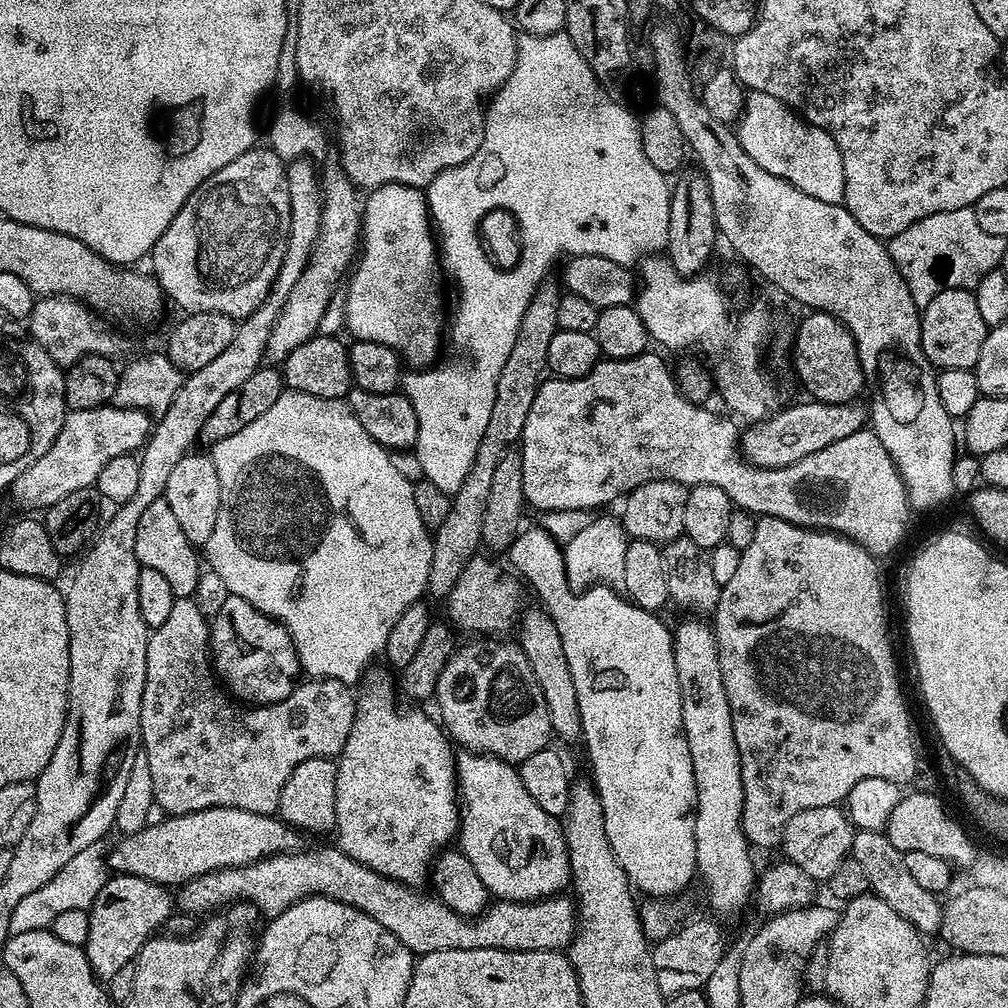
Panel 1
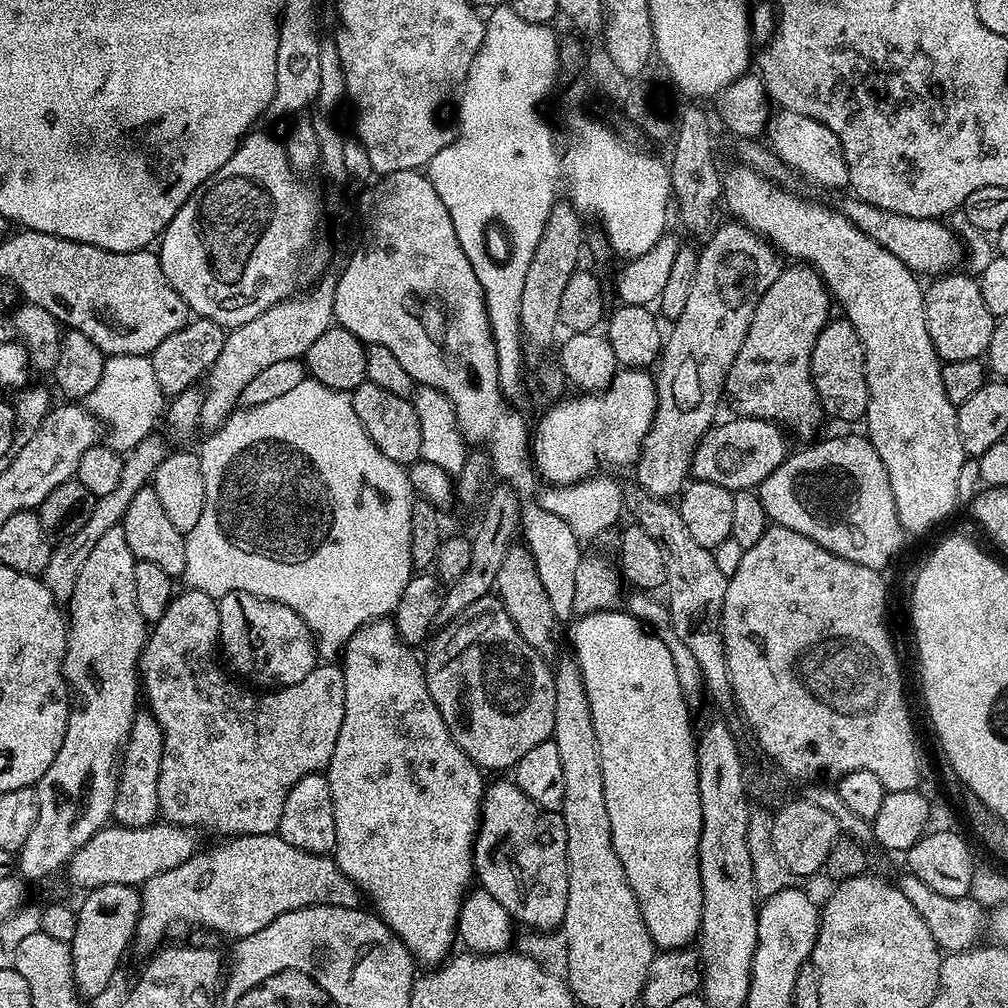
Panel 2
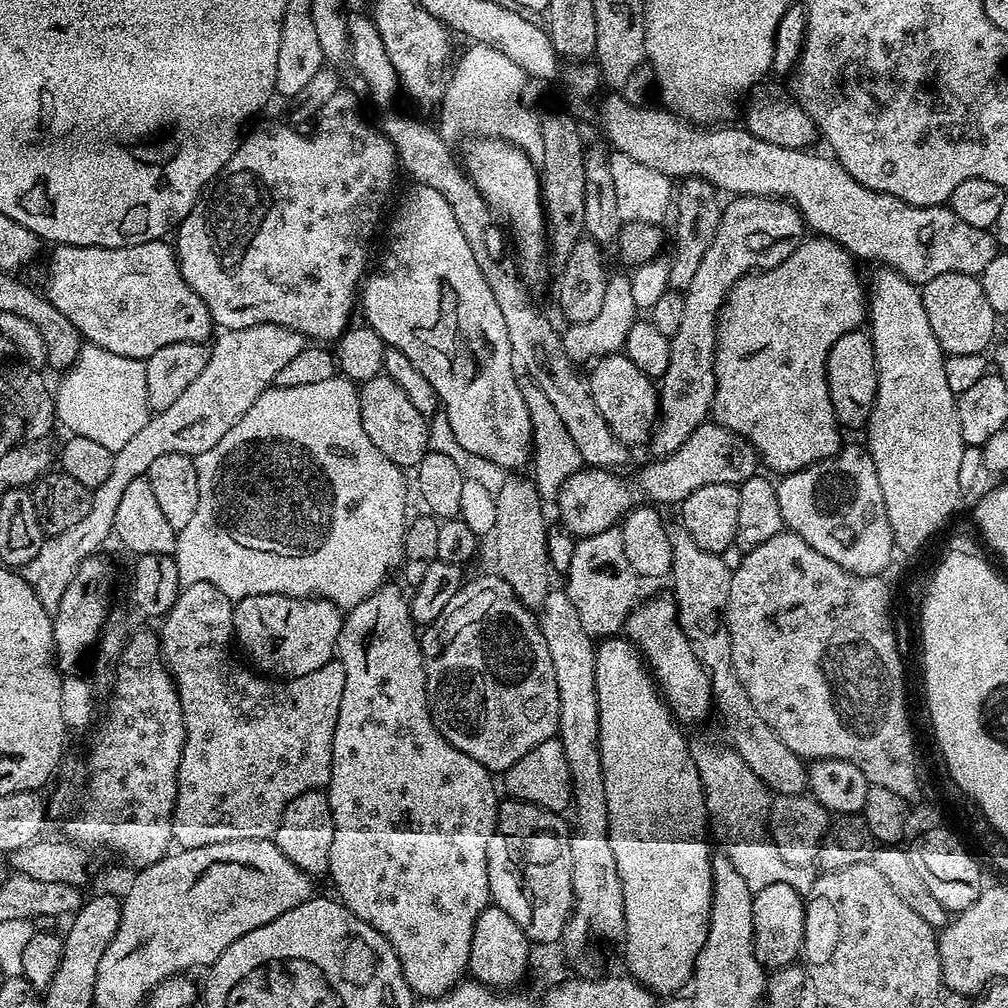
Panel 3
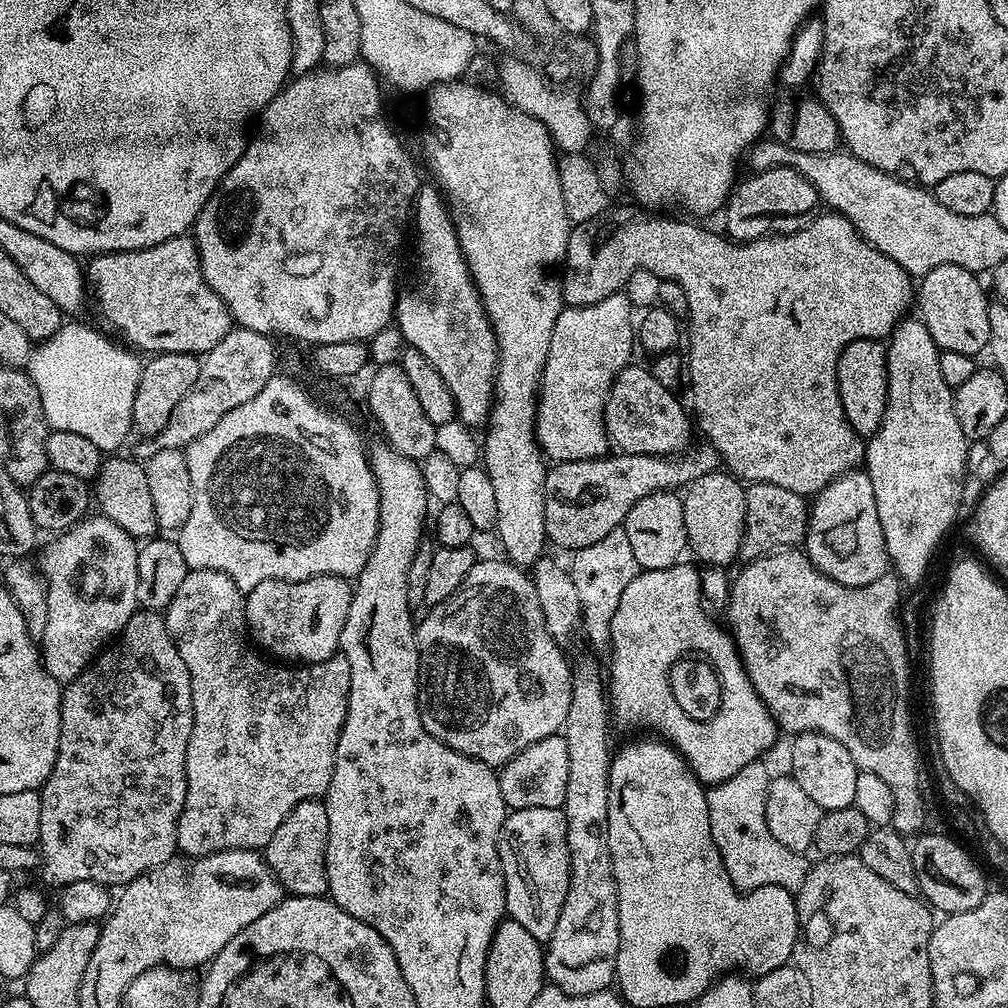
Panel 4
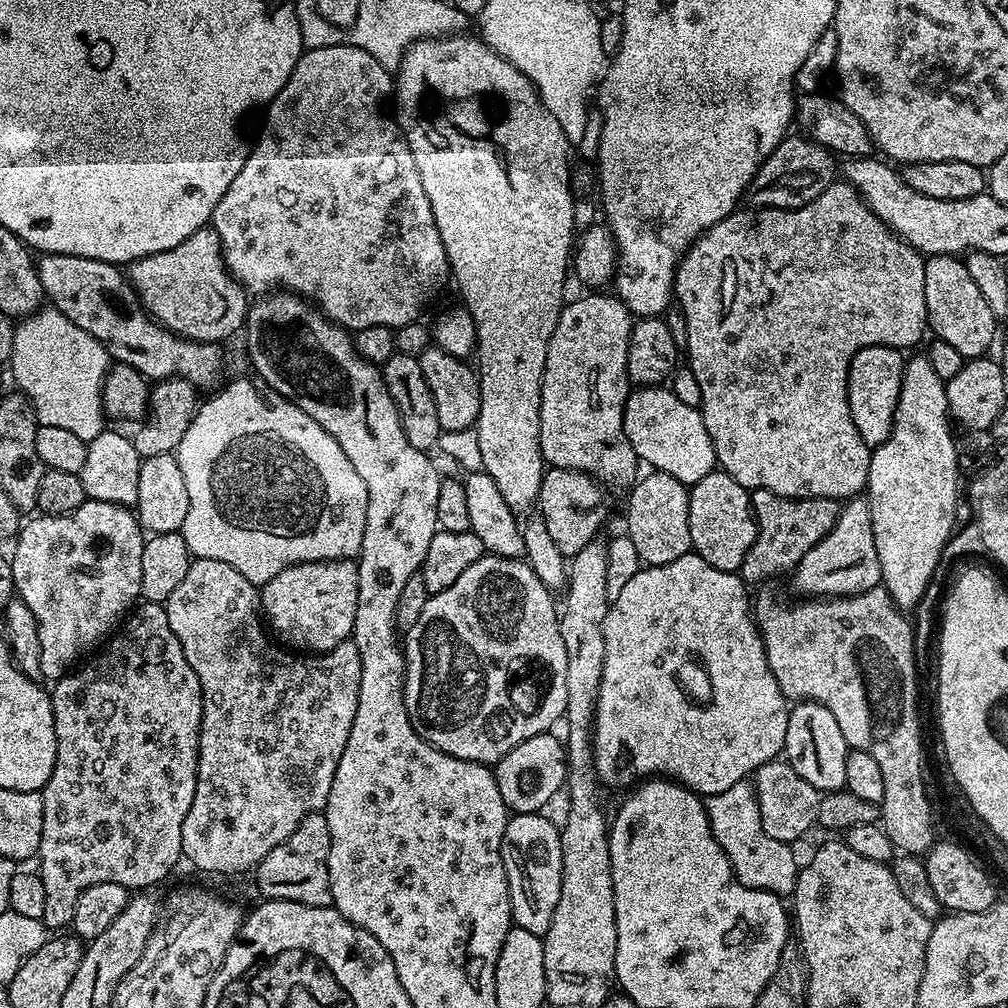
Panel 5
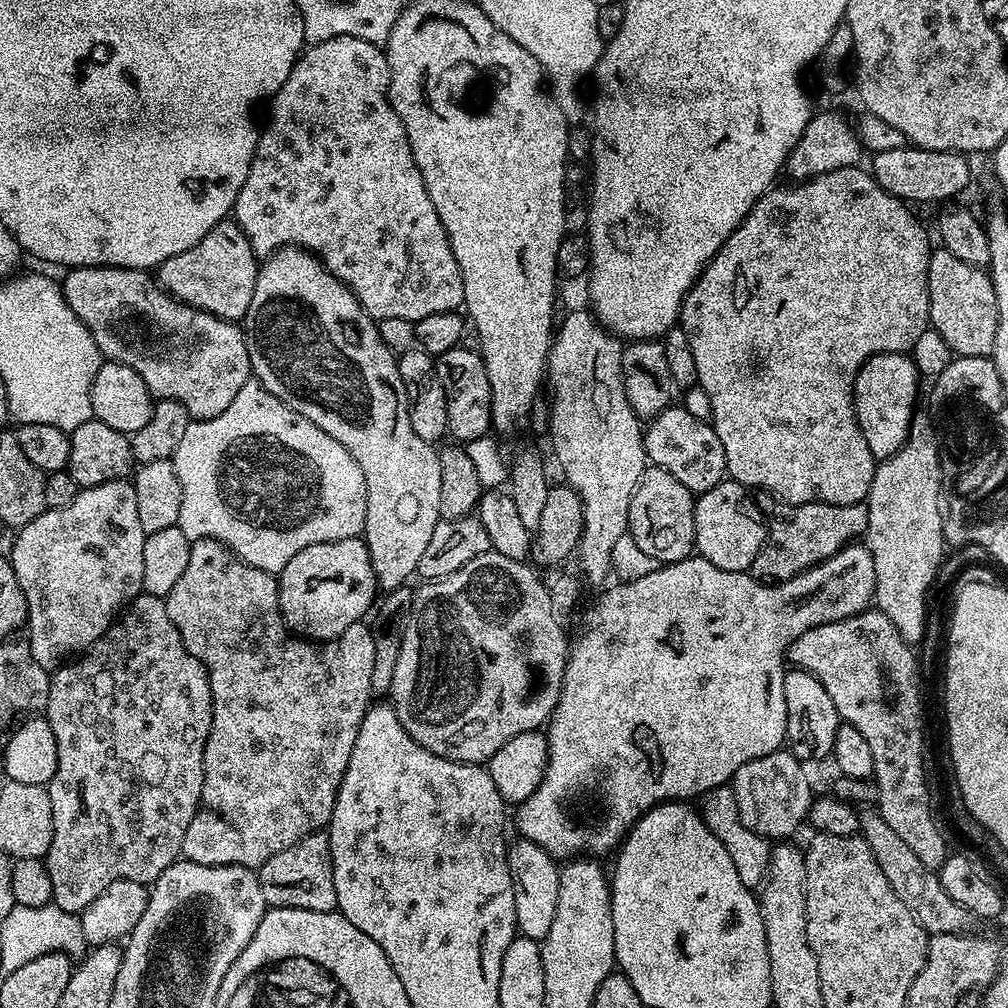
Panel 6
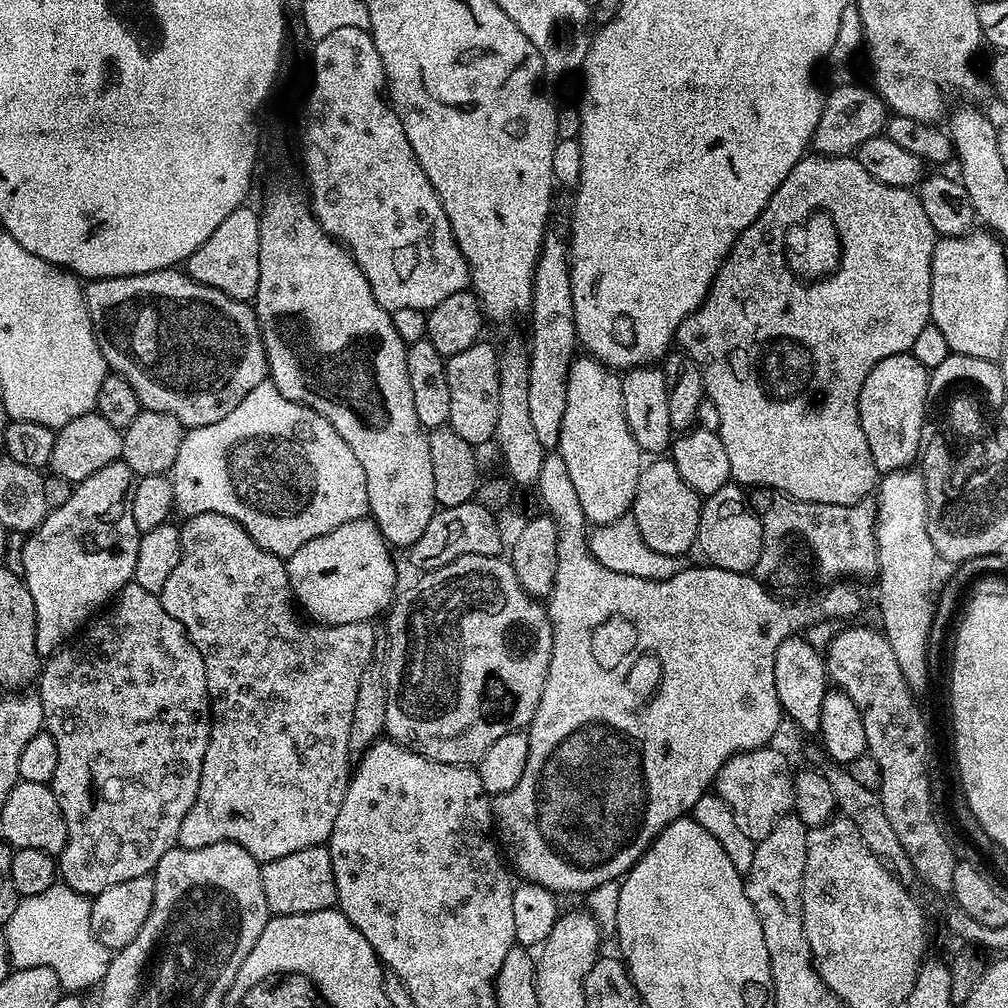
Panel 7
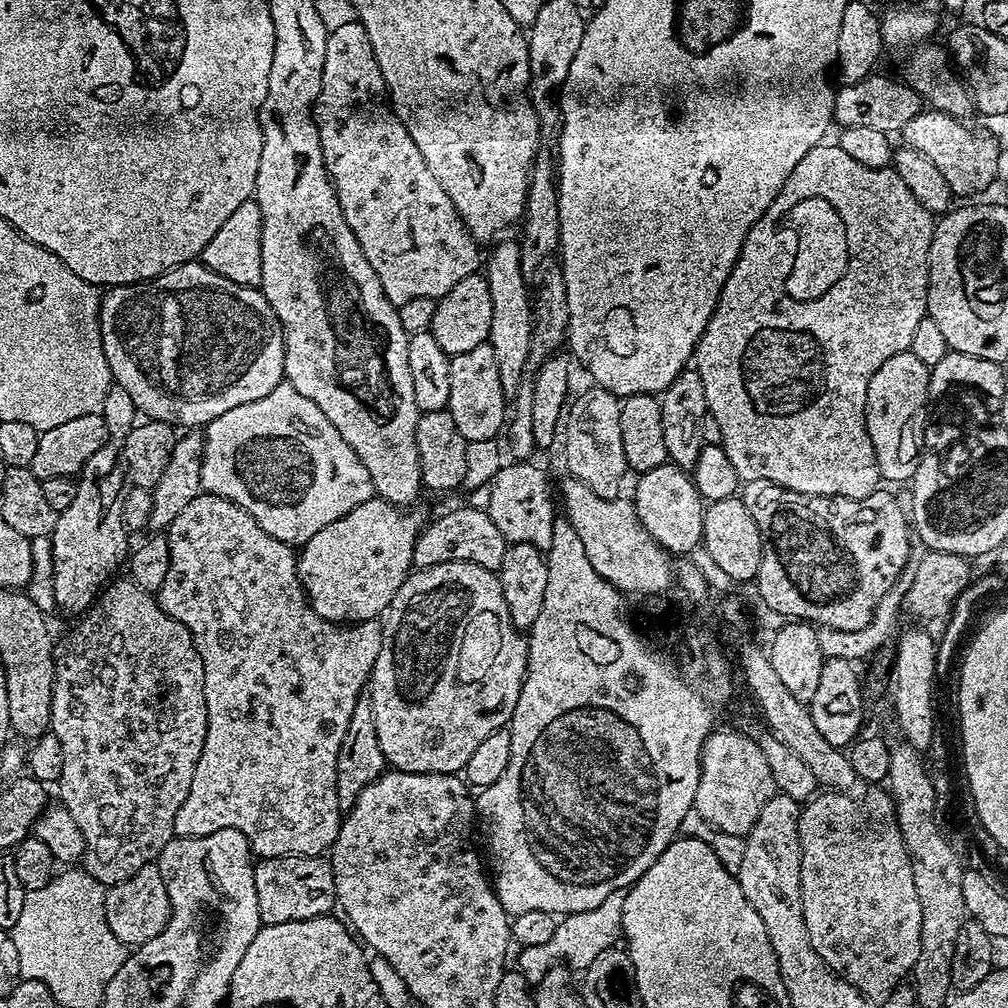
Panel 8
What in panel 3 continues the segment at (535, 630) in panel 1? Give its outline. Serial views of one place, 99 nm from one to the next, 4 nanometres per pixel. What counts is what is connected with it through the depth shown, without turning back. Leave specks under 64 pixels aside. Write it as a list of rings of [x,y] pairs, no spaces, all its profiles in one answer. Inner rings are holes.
[[[516,474],[495,493],[496,521],[491,529],[492,548],[496,551],[495,575],[502,577],[514,590],[516,597],[527,608],[538,610],[546,602],[546,594],[550,591],[548,572],[548,537],[550,528],[544,525],[544,512],[540,509],[542,497],[536,491],[531,479],[523,480]]]

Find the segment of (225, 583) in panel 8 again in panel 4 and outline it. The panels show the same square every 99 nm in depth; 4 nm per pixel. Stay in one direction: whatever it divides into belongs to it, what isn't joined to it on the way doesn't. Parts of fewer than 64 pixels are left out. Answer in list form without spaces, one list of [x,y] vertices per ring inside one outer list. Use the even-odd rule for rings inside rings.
[[[194,568],[189,570],[186,578],[182,578],[182,587],[179,588],[178,594],[174,594],[174,598],[163,613],[174,646],[178,646],[178,654],[182,654],[186,670],[190,670],[190,694],[194,710],[194,726],[190,730],[190,742],[186,746],[186,802],[182,806],[182,814],[178,818],[176,827],[177,849],[186,856],[209,856],[226,850],[255,852],[264,849],[270,838],[274,838],[274,830],[278,830],[278,826],[286,822],[286,814],[290,814],[290,810],[294,810],[298,802],[323,797],[330,786],[330,778],[334,778],[336,747],[338,738],[342,734],[342,726],[346,722],[346,706],[350,698],[350,662],[346,662],[342,654],[330,657],[323,664],[285,666],[280,662],[269,662],[250,643],[244,597],[245,593],[241,592],[240,587],[226,574],[218,570]]]

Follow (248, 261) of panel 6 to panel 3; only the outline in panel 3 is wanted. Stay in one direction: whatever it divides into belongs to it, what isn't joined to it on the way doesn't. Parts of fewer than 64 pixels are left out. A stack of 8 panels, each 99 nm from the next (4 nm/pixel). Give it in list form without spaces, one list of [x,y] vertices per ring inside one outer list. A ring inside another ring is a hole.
[[[151,240],[125,248],[103,248],[102,246],[70,246],[57,244],[48,256],[48,273],[44,276],[44,297],[62,314],[70,318],[87,343],[122,358],[147,360],[154,350],[162,346],[174,346],[174,342],[211,341],[214,336],[212,315],[206,304],[182,278],[180,263],[176,261],[176,249],[164,240]]]

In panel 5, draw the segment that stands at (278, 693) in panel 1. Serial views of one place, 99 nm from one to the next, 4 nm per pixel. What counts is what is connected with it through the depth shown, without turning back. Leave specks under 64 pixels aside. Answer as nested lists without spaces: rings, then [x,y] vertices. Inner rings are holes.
[[[355,559],[319,560],[295,564],[270,578],[270,582],[259,589],[260,607],[267,627],[273,633],[276,631],[289,649],[304,654],[332,652],[334,646],[352,635],[354,610],[358,610],[356,566]]]

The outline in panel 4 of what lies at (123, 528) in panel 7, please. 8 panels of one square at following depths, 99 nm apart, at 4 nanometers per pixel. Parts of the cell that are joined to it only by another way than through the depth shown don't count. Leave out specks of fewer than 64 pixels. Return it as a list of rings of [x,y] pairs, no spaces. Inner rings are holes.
[[[99,514],[89,515],[87,518],[75,524],[68,531],[59,533],[44,548],[44,557],[41,558],[40,564],[38,560],[38,572],[44,581],[44,589],[46,590],[46,606],[48,607],[48,621],[46,622],[46,630],[38,638],[38,647],[40,650],[40,659],[44,662],[44,668],[52,677],[57,680],[61,686],[67,686],[74,678],[78,678],[85,672],[96,659],[98,653],[113,638],[120,635],[120,631],[126,626],[126,622],[130,622],[132,615],[138,611],[136,602],[136,591],[138,590],[138,554],[140,553],[137,541],[130,534],[126,534],[126,530],[122,530],[122,526],[118,526],[114,522],[110,522],[106,517]]]

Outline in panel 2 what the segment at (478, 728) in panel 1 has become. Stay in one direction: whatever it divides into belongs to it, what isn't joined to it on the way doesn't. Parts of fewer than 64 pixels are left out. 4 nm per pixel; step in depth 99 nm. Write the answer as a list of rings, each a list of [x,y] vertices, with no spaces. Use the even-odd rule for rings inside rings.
[[[493,603],[492,612],[472,610],[459,622],[441,627],[427,645],[428,657],[423,657],[424,677],[428,683],[430,698],[446,722],[446,730],[454,742],[482,770],[488,768],[515,768],[518,758],[534,750],[538,742],[552,739],[554,730],[554,680],[549,661],[541,656],[510,622],[503,604]]]

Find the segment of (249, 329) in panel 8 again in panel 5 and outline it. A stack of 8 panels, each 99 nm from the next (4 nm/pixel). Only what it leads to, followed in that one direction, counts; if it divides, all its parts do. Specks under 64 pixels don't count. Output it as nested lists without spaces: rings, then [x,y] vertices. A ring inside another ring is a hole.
[[[49,252],[36,260],[36,273],[42,282],[47,303],[66,314],[66,318],[70,318],[74,326],[82,326],[86,334],[90,334],[99,344],[103,344],[115,363],[134,366],[134,370],[138,370],[152,382],[169,380],[172,376],[177,376],[190,382],[198,390],[217,387],[216,379],[219,378],[220,367],[224,364],[224,356],[220,353],[221,345],[199,344],[196,340],[187,340],[185,336],[175,336],[169,328],[156,323],[140,307],[140,301],[127,275],[117,265],[98,262],[94,258],[78,258],[70,254]]]

